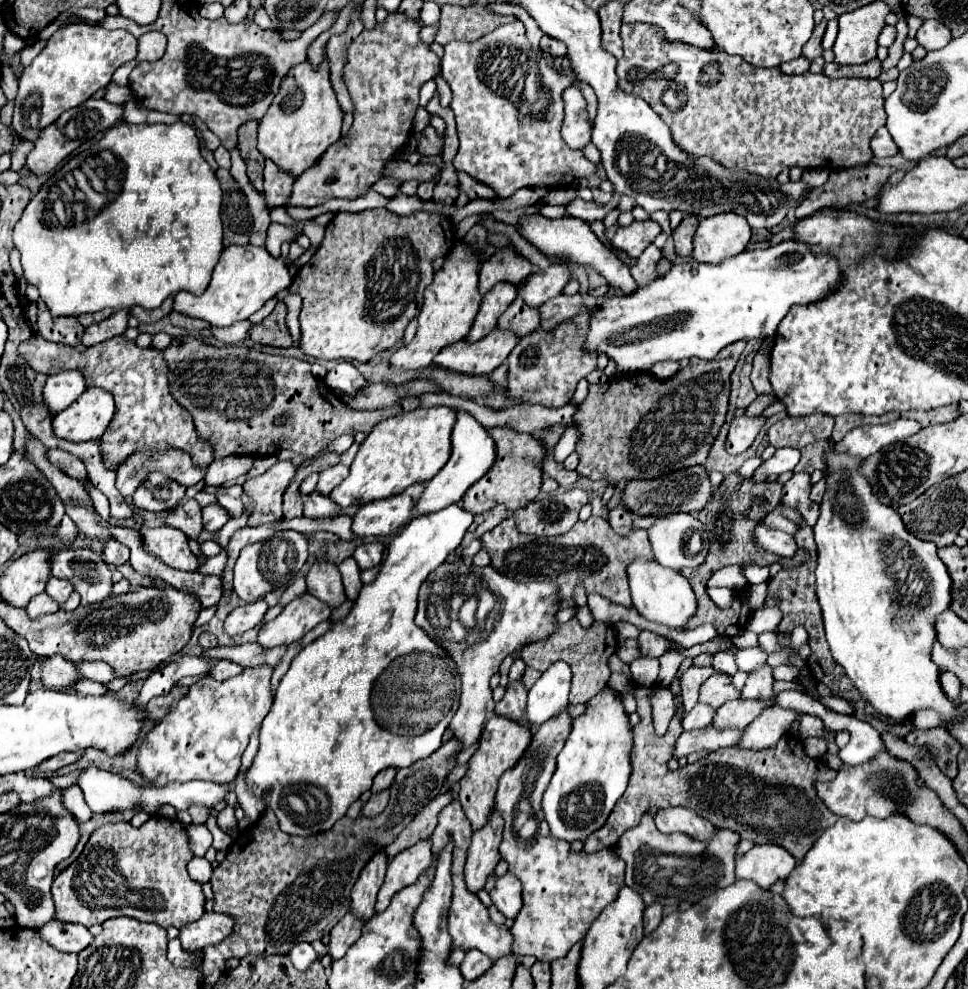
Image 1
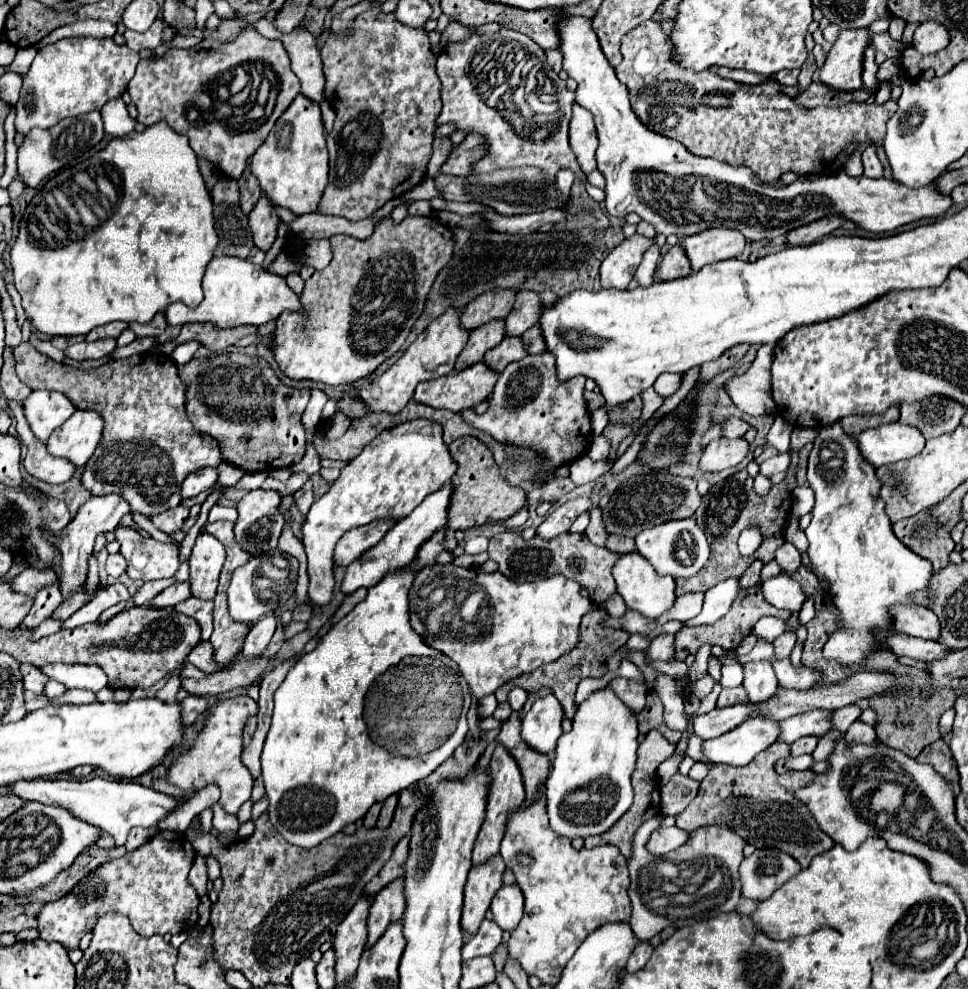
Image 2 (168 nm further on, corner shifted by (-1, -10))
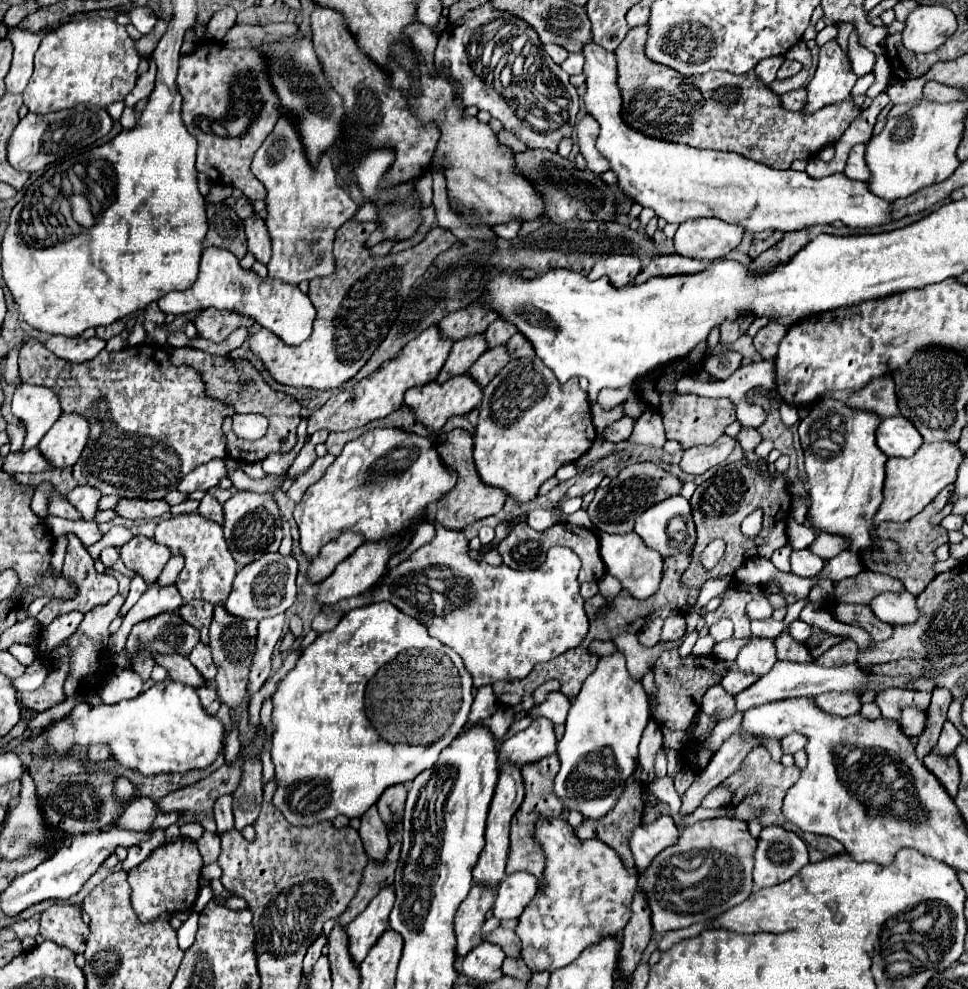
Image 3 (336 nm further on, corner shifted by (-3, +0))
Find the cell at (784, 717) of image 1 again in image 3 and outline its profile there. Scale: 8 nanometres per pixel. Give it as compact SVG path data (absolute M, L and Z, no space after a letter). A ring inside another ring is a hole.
M826 692L814 698L816 704L834 716L852 716L858 714L862 708L860 694L842 694L842 692Z

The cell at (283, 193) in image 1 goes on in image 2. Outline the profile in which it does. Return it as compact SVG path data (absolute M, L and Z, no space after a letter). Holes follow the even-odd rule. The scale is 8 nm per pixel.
M262 194L260 202L254 206L254 212L248 218L250 218L252 234L254 234L254 244L266 252L276 240L276 228L280 222L276 214L276 204L268 200L266 194Z

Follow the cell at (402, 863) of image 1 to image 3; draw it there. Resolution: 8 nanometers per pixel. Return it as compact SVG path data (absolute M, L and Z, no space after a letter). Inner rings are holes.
M388 886L346 928L346 934L348 934L348 952L350 952L354 964L360 964L366 958L370 948L376 944L376 940L388 928L386 926L386 918L388 918L390 910L392 910L392 904L394 904L394 888Z

